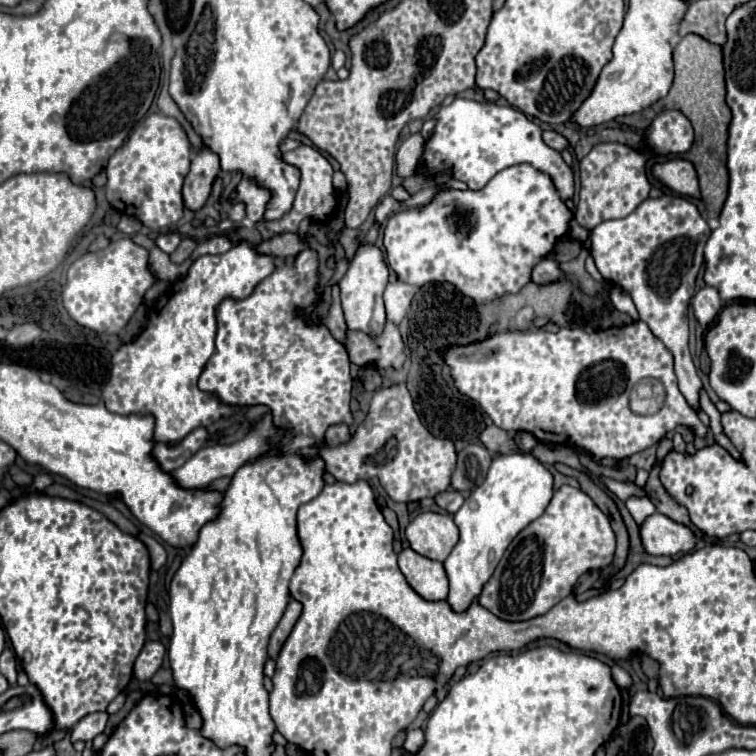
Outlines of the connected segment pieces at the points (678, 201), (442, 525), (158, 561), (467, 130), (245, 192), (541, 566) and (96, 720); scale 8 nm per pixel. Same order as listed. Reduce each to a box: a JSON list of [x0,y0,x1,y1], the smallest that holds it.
[[590,196,710,408],[406,512,458,562],[138,534,166,570],[420,98,574,200],[230,180,270,222],[478,486,616,622],[70,712,108,742]]

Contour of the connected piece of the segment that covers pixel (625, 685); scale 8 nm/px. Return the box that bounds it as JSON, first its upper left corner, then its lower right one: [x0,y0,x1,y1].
[612,666,630,690]

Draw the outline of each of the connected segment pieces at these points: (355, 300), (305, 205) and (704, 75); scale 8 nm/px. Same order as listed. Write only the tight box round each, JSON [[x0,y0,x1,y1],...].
[[340,246,388,338],[266,146,336,232],[616,34,730,218]]

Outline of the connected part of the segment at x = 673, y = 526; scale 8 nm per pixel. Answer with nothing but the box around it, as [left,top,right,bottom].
[640,512,696,556]

